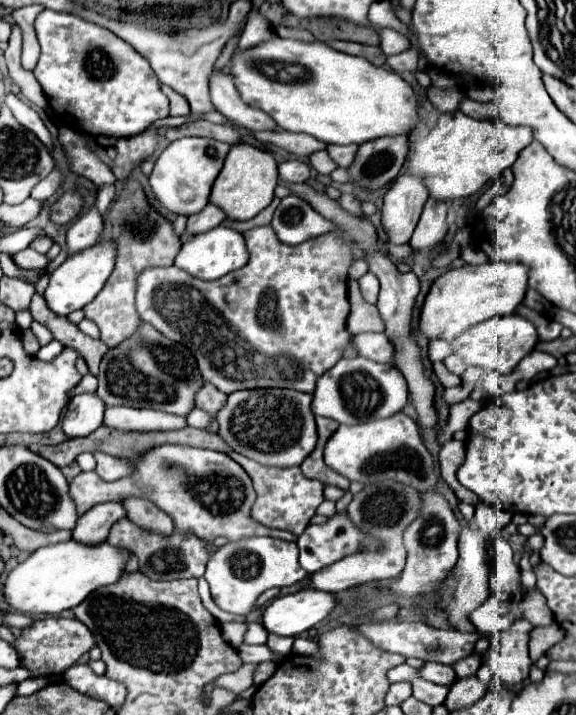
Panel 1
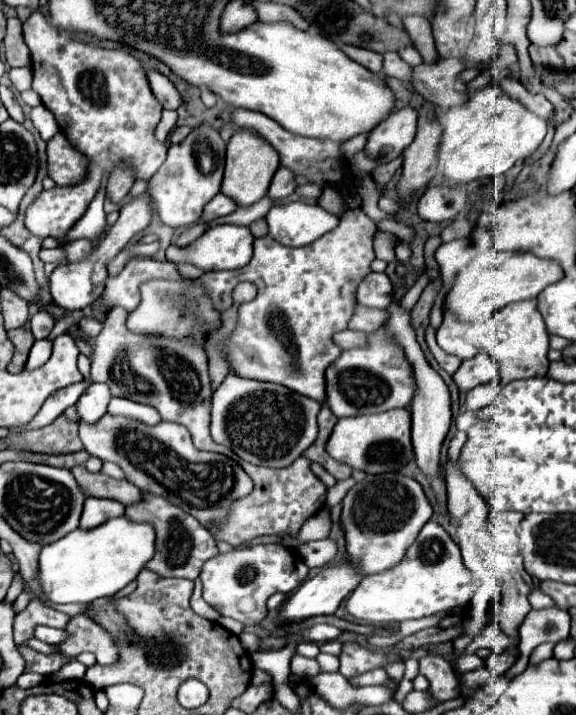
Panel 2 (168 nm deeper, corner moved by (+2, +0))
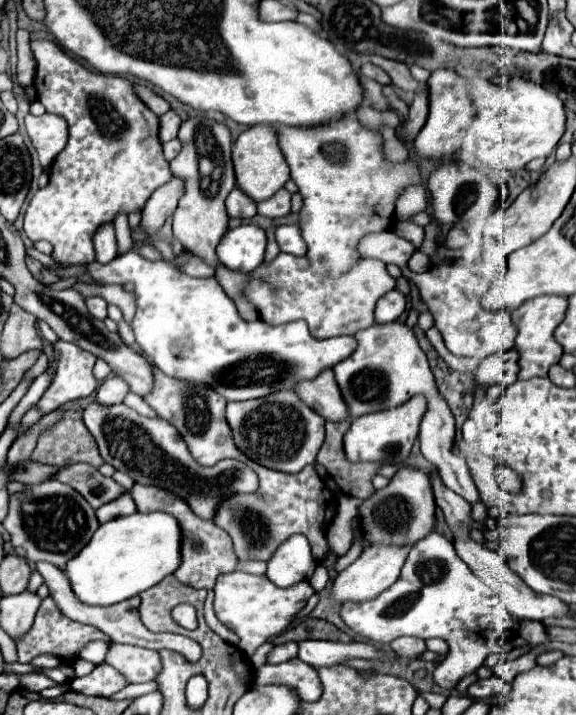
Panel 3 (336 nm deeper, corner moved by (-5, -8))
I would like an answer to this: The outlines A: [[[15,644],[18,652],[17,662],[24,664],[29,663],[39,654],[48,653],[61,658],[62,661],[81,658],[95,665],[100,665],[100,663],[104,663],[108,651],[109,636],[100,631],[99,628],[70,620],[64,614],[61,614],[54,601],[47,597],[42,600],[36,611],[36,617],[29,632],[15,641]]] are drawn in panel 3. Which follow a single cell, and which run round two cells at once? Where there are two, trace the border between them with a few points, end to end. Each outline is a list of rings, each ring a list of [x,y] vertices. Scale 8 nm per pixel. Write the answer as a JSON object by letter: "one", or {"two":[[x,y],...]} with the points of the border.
{"A":{"two":[[108,641],[103,639],[88,641],[77,652],[77,657]]}}

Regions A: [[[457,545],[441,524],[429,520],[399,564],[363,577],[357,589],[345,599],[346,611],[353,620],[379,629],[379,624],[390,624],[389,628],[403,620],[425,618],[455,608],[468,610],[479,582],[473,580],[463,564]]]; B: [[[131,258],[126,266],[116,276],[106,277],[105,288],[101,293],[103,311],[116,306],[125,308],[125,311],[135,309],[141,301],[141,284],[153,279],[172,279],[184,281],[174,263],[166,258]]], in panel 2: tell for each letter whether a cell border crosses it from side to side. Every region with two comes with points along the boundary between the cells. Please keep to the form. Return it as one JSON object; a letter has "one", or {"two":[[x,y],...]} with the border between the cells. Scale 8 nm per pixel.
{"A":"one","B":"one"}

